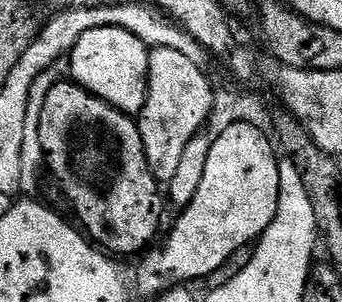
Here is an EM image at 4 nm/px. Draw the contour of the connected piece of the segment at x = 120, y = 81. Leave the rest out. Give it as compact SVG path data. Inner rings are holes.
M119 28L88 30L68 54L69 75L73 83L88 90L96 98L108 102L125 116L138 117L146 101L148 90L148 62L151 49L136 34Z

